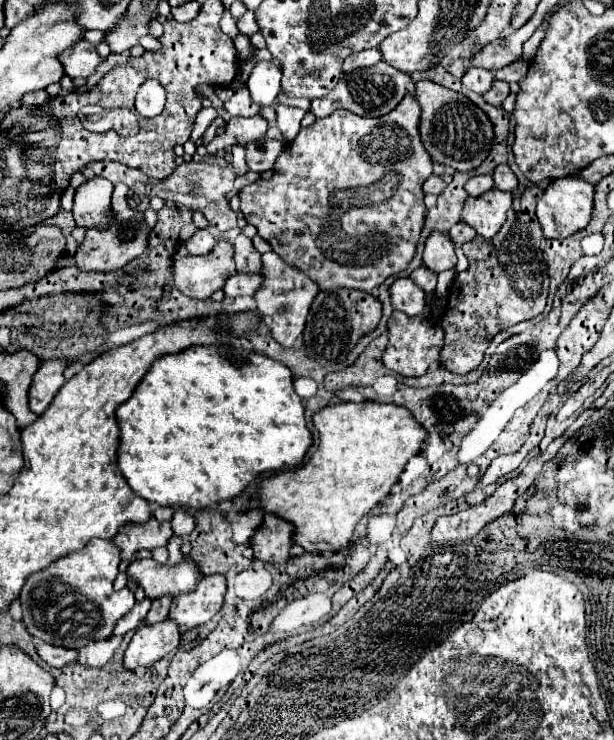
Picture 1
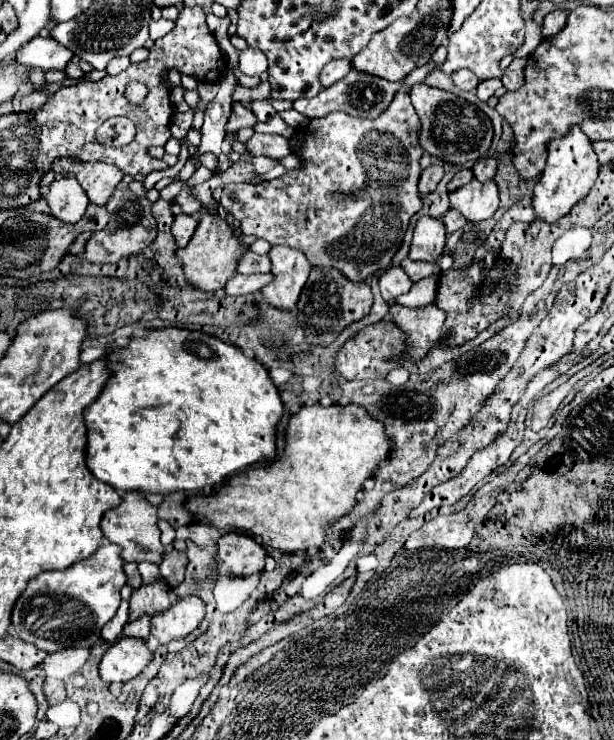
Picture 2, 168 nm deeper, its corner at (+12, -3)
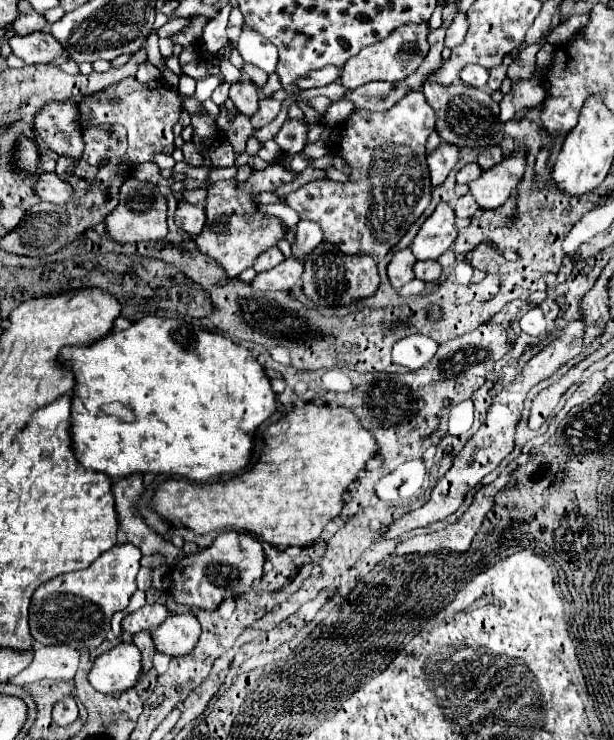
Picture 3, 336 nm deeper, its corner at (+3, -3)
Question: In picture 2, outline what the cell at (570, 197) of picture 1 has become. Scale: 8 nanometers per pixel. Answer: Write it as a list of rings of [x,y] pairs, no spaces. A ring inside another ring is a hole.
[[[572,125],[570,133],[562,139],[556,139],[548,145],[548,161],[546,169],[540,175],[540,181],[534,189],[534,211],[536,217],[554,223],[560,217],[564,217],[580,199],[588,195],[592,189],[596,177],[598,177],[598,157],[594,153],[592,141],[588,141],[588,135],[580,129],[580,125]]]

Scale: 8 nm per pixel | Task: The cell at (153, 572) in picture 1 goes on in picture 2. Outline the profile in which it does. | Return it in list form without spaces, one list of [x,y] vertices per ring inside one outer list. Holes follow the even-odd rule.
[[[160,581],[142,585],[138,591],[134,591],[130,597],[130,621],[138,619],[142,615],[152,617],[152,615],[168,609],[172,605],[168,591],[170,589]]]

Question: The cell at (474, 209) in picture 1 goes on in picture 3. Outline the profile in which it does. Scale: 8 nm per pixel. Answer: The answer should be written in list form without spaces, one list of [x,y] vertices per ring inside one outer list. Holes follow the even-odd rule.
[[[521,147],[509,159],[501,161],[501,165],[483,171],[479,179],[469,183],[471,195],[475,197],[481,209],[485,211],[497,209],[509,199],[511,189],[517,187],[523,171],[525,171],[525,149]]]

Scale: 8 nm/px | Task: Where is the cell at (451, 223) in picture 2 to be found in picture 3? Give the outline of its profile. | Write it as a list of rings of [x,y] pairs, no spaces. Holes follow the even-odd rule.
[[[467,193],[465,197],[459,197],[457,203],[453,205],[453,209],[455,209],[455,215],[457,215],[457,217],[469,217],[469,219],[475,217],[477,211],[479,211],[479,207],[477,207],[477,203],[473,201],[471,193]]]

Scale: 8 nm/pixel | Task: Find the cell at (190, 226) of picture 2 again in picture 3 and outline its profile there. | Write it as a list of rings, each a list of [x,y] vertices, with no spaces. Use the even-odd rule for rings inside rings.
[[[181,201],[175,211],[175,223],[189,235],[199,235],[205,225],[205,207]]]

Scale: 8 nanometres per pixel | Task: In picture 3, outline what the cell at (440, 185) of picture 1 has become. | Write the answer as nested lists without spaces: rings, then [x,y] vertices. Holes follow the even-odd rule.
[[[439,145],[431,155],[427,155],[433,187],[439,187],[447,179],[457,159],[459,159],[459,149],[453,149],[453,145]]]

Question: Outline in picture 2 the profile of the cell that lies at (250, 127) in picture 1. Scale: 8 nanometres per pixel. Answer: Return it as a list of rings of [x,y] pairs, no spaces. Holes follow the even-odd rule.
[[[234,103],[232,105],[232,115],[228,119],[226,129],[232,131],[232,133],[236,133],[236,131],[240,131],[244,127],[254,127],[254,123],[256,123],[256,115],[248,109],[248,105]]]

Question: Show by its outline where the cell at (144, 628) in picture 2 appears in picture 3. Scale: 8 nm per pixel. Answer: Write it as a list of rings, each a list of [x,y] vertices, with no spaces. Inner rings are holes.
[[[141,631],[141,633],[135,633],[133,635],[133,643],[141,649],[143,653],[143,673],[147,673],[151,669],[151,661],[153,661],[153,655],[155,655],[155,645],[153,645],[153,639],[151,639],[151,633],[149,631]]]

